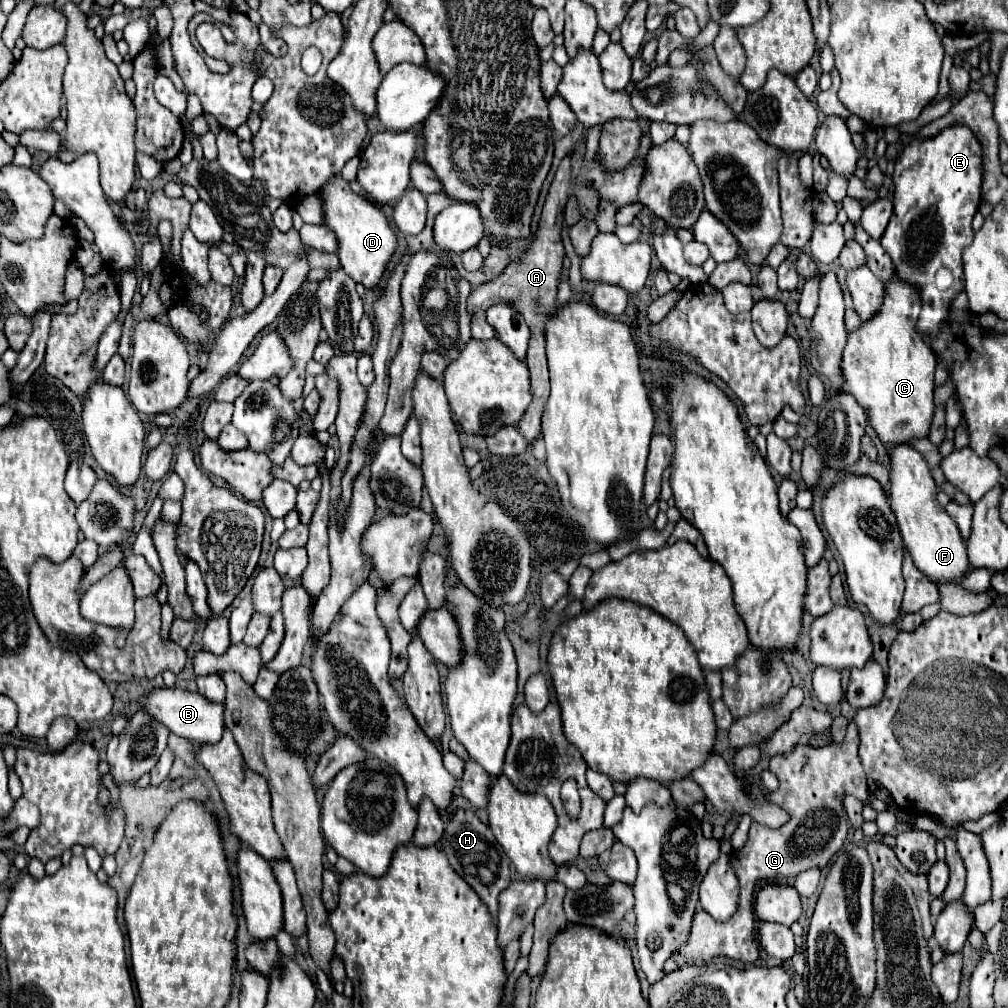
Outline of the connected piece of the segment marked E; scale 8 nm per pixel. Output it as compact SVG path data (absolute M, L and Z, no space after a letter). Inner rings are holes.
M950 125L942 129L938 135L932 139L922 139L922 141L912 141L910 145L904 147L896 167L894 167L894 215L880 239L882 247L886 253L892 257L896 275L914 285L920 293L920 301L924 311L920 311L916 331L922 333L924 337L936 337L938 335L938 325L946 321L948 309L952 299L964 291L964 271L962 271L962 251L972 243L974 239L974 229L972 229L972 219L974 213L978 211L980 205L980 185L982 185L982 145L978 143L976 135L972 133L970 127L966 125ZM948 269L952 273L952 283L948 287L938 287L936 275L938 271Z

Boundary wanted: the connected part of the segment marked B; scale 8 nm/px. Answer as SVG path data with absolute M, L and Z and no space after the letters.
M164 687L164 689L154 689L142 705L154 719L164 723L172 733L178 737L184 737L192 741L194 745L206 745L206 743L218 743L222 739L222 733L226 729L224 725L224 703L212 703L200 693L192 693L182 687Z

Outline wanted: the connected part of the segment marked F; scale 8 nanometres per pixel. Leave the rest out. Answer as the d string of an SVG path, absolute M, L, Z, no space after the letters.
M898 445L890 453L890 505L898 519L902 539L910 551L914 565L934 583L958 583L968 571L966 541L960 537L958 525L936 501L938 487L930 475L924 457L910 445Z

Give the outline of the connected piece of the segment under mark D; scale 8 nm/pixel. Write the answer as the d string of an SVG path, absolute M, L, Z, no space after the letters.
M340 175L324 183L320 191L324 203L324 225L330 227L338 237L338 255L342 269L366 289L378 287L382 273L396 251L396 233L388 225L388 219L384 217L382 209L354 195L350 185Z

